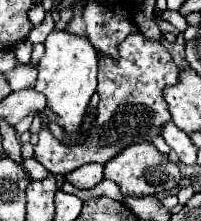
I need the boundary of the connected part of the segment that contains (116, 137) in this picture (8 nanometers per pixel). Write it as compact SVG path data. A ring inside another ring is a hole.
M131 33L125 37L117 45L117 51L119 59L103 56L98 59L99 105L97 117L91 123L85 141L77 145L65 145L55 139L43 123L39 131L39 143L35 147L35 159L53 175L67 175L85 163L105 165L129 145L153 141L153 137L161 135L165 121L171 121L163 89L179 81L179 69L175 67L169 51L159 41L147 39L141 33Z

